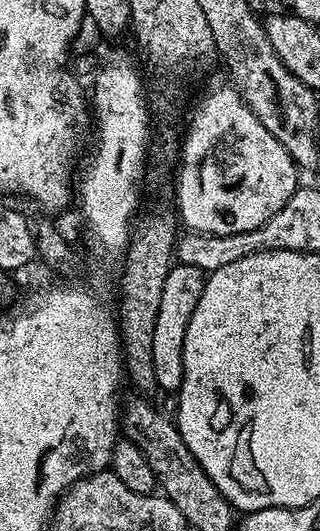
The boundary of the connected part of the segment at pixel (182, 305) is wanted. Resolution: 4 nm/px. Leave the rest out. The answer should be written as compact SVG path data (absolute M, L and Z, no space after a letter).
M176 263L166 277L166 285L162 285L162 302L158 305L158 321L154 321L154 377L157 388L162 392L179 392L184 376L184 342L186 341L186 325L190 325L190 317L194 317L194 308L198 306L198 297L202 297L205 272L194 265Z

